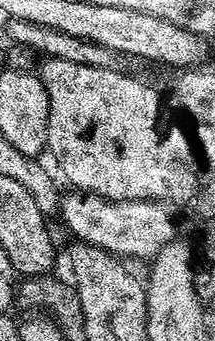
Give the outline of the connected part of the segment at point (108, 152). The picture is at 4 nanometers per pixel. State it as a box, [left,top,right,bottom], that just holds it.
[38,56,196,202]

